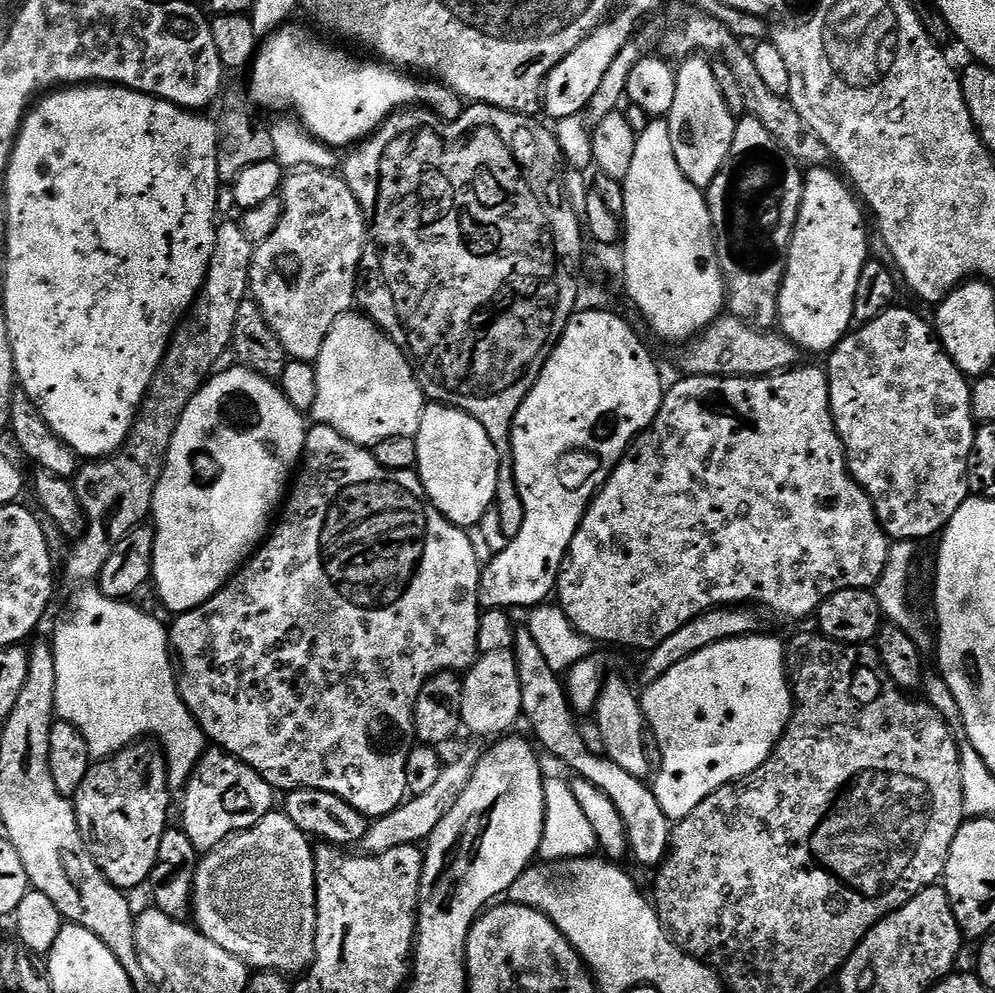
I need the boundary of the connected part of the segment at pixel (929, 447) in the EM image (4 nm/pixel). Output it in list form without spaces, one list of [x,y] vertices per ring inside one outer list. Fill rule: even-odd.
[[[893,306],[868,324],[861,324],[832,349],[827,357],[828,389],[830,390],[830,410],[834,418],[834,426],[838,430],[840,440],[844,444],[844,453],[848,455],[848,473],[859,482],[864,493],[872,499],[876,517],[884,527],[884,533],[896,542],[921,542],[927,536],[935,537],[948,527],[950,518],[970,496],[970,465],[972,450],[976,447],[976,430],[978,421],[972,415],[972,384],[969,377],[958,370],[956,363],[948,356],[947,348],[940,344],[940,337],[916,312],[908,308]]]

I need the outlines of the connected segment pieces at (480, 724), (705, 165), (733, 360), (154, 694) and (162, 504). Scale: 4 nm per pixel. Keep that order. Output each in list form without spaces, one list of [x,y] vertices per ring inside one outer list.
[[[509,650],[485,652],[463,677],[462,725],[476,736],[500,738],[511,733],[522,716],[522,686],[515,655]]]
[[[689,58],[675,69],[675,74],[674,106],[666,117],[670,142],[674,142],[674,158],[678,158],[682,174],[690,178],[695,188],[707,190],[728,160],[737,117],[730,114],[707,59]]]
[[[731,314],[721,315],[719,320],[705,328],[685,348],[688,349],[685,350],[680,364],[689,376],[775,376],[778,372],[797,367],[801,363],[800,356],[802,357],[802,349],[779,331],[751,327],[746,321]]]
[[[84,586],[72,600],[72,609],[68,612],[68,617],[56,628],[56,640],[51,641],[53,650],[56,652],[54,662],[54,674],[56,675],[56,716],[61,720],[70,722],[86,738],[86,746],[90,746],[90,754],[93,758],[107,758],[116,755],[117,752],[128,748],[132,744],[151,738],[164,750],[164,757],[168,760],[168,787],[172,790],[183,789],[192,771],[196,769],[196,764],[206,751],[206,737],[198,722],[190,714],[186,702],[182,702],[180,697],[180,686],[178,683],[178,672],[174,667],[174,656],[170,651],[170,632],[165,625],[160,624],[155,619],[153,613],[138,610],[131,602],[123,600],[112,600],[108,596],[101,594],[99,587]]]
[[[243,366],[235,367],[217,371],[190,398],[190,406],[186,406],[178,430],[174,430],[164,472],[154,490],[150,513],[151,519],[156,519],[152,580],[159,603],[173,614],[205,604],[260,547],[304,455],[305,413],[290,406],[275,379]]]

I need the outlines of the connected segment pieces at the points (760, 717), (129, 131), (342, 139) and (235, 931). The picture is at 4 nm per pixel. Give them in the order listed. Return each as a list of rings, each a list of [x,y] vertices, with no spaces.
[[[753,634],[726,642],[718,642],[714,646],[706,646],[706,650],[698,650],[698,654],[690,654],[690,658],[678,662],[678,666],[674,666],[674,670],[666,670],[666,674],[662,674],[662,678],[658,678],[658,682],[647,685],[643,689],[644,692],[640,696],[640,706],[644,710],[647,727],[650,729],[651,735],[652,732],[656,735],[656,744],[660,747],[660,773],[656,776],[654,791],[658,798],[658,806],[662,806],[668,820],[673,822],[685,820],[694,810],[694,806],[701,804],[710,794],[714,794],[722,786],[732,784],[743,776],[749,776],[754,770],[758,770],[772,757],[776,743],[787,730],[794,711],[794,689],[790,683],[789,669],[786,667],[786,644],[783,639],[781,641],[775,640],[772,636],[764,635]]]
[[[107,84],[64,86],[49,91],[28,109],[8,170],[2,176],[2,191],[8,203],[8,233],[2,248],[2,262],[6,266],[2,310],[6,314],[6,326],[10,326],[10,346],[19,387],[31,398],[34,406],[38,406],[50,430],[61,436],[76,451],[77,457],[93,461],[115,456],[123,448],[140,404],[148,397],[148,387],[166,354],[168,343],[172,341],[178,321],[201,295],[210,258],[214,254],[218,227],[216,203],[222,190],[218,172],[219,138],[217,121],[207,120],[199,111],[179,108],[169,100],[159,100],[131,88]]]
[[[289,22],[276,29],[259,45],[256,59],[250,65],[252,72],[252,99],[251,103],[257,109],[269,108],[276,114],[284,114],[289,108],[295,119],[303,124],[304,129],[316,140],[327,144],[329,148],[337,150],[355,146],[362,140],[368,139],[373,132],[384,125],[385,120],[393,112],[399,112],[409,106],[427,106],[442,120],[454,121],[462,111],[461,97],[452,89],[439,82],[425,82],[416,78],[412,81],[411,75],[405,74],[401,69],[385,64],[376,58],[359,60],[351,56],[344,48],[335,48],[324,40],[319,40],[312,32],[299,28],[296,22]]]
[[[273,810],[253,828],[235,832],[217,848],[203,853],[192,886],[190,912],[193,917],[196,915],[195,927],[249,969],[303,973],[316,953],[316,858],[313,845],[308,844],[311,844],[309,837],[282,810]]]

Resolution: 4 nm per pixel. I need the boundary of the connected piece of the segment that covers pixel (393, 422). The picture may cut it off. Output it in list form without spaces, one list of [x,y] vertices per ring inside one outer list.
[[[359,315],[340,316],[330,334],[326,334],[326,342],[322,342],[322,350],[314,362],[318,374],[318,398],[314,401],[310,416],[315,423],[338,430],[338,434],[350,442],[371,449],[373,444],[382,442],[382,438],[415,436],[422,422],[426,397],[416,381],[416,370],[404,349],[394,343],[367,315]]]

